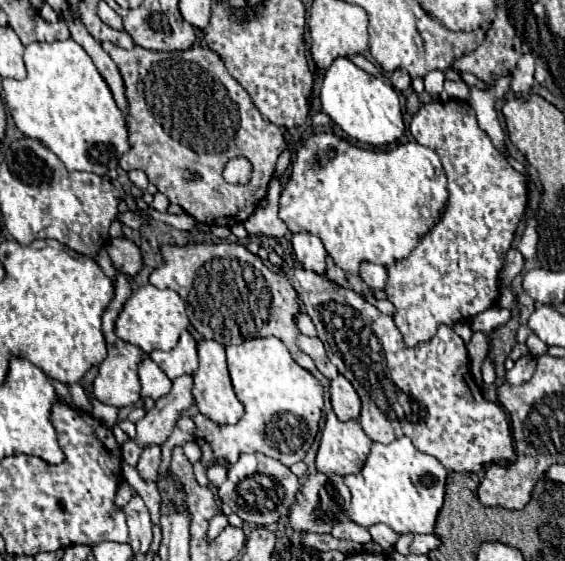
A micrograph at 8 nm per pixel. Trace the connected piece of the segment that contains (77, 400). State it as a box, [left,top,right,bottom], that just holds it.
[70,383,92,413]

